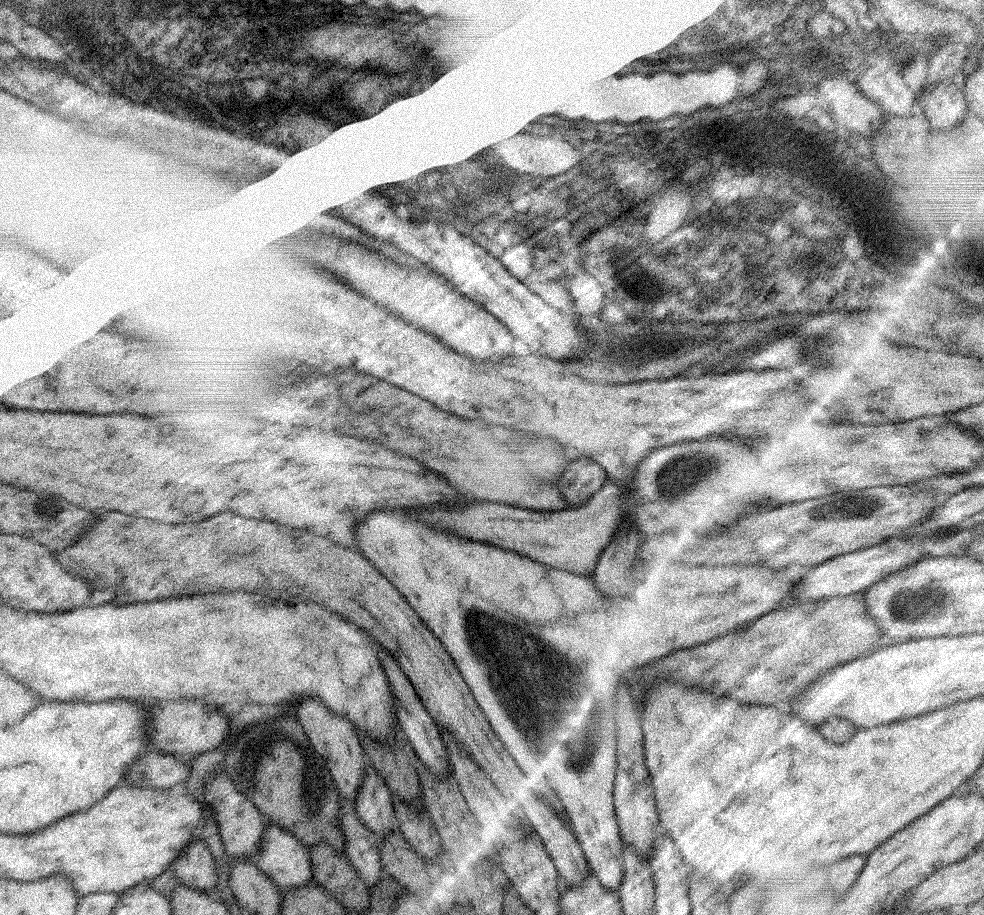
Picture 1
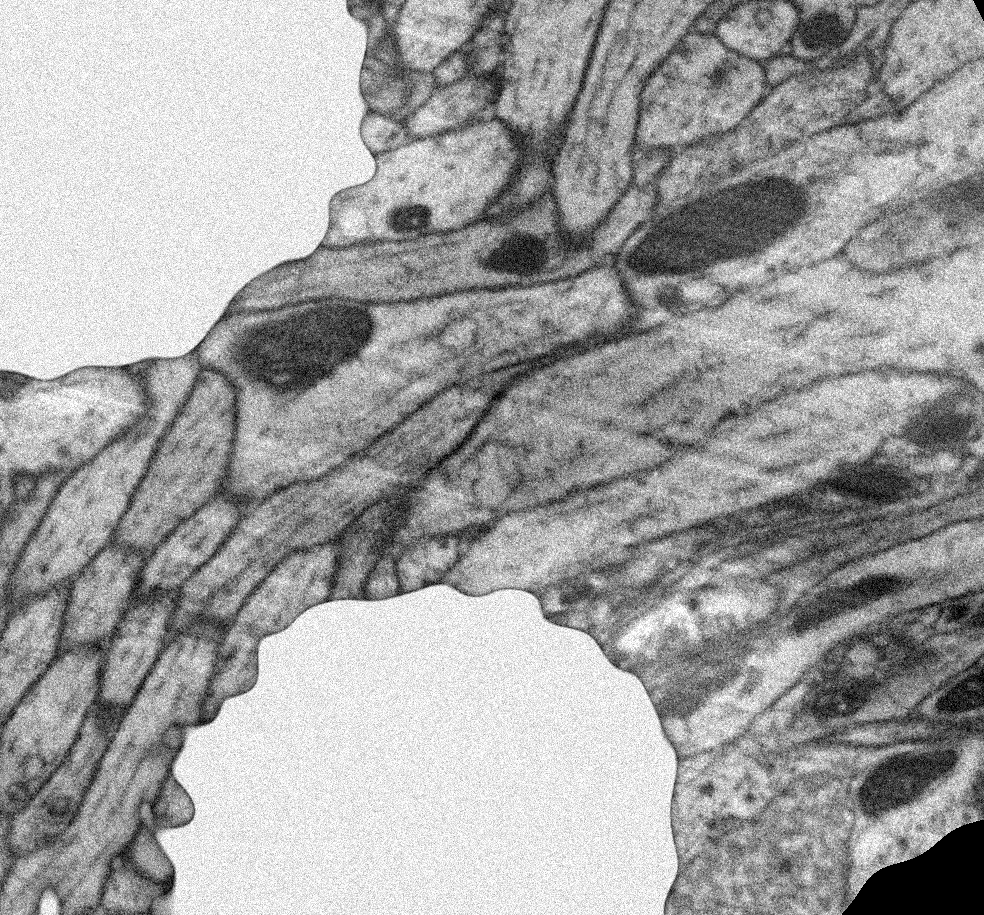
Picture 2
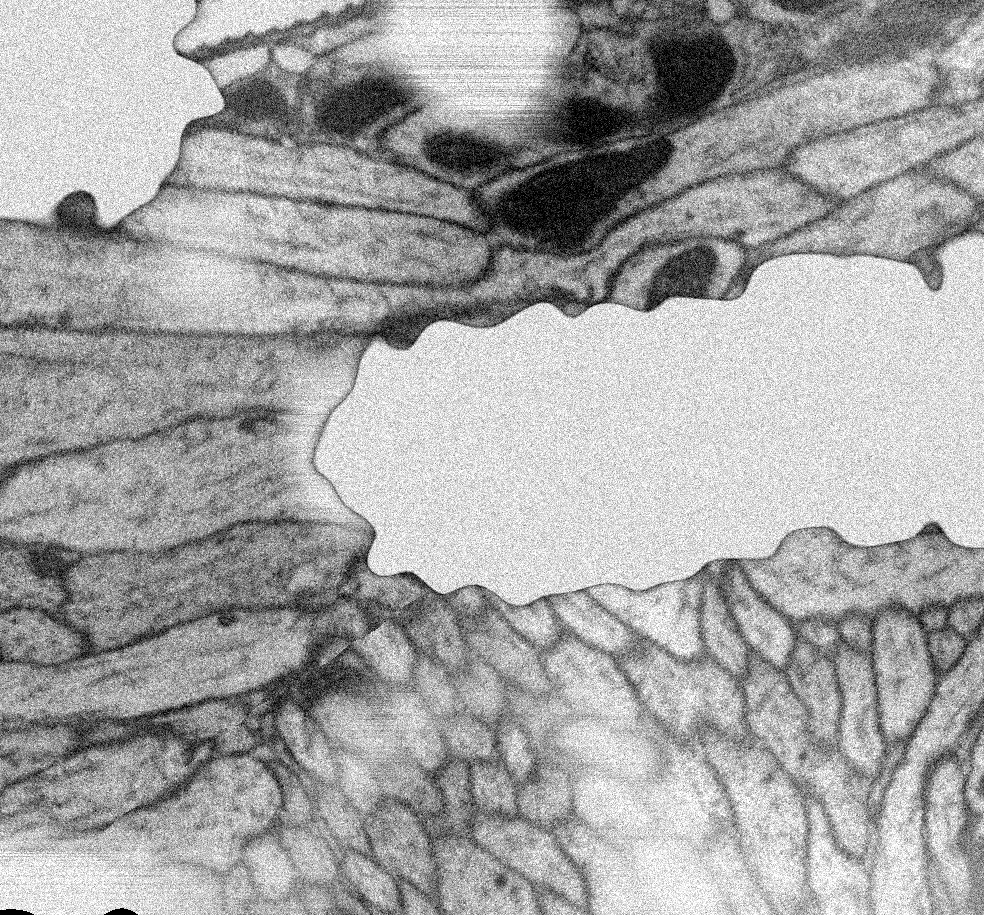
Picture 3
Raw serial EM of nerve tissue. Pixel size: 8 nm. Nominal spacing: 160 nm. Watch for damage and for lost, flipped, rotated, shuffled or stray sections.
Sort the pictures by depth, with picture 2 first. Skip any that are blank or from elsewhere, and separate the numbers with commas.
2, 1, 3

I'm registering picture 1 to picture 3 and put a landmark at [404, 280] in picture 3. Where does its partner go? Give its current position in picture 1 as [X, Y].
[444, 357]

